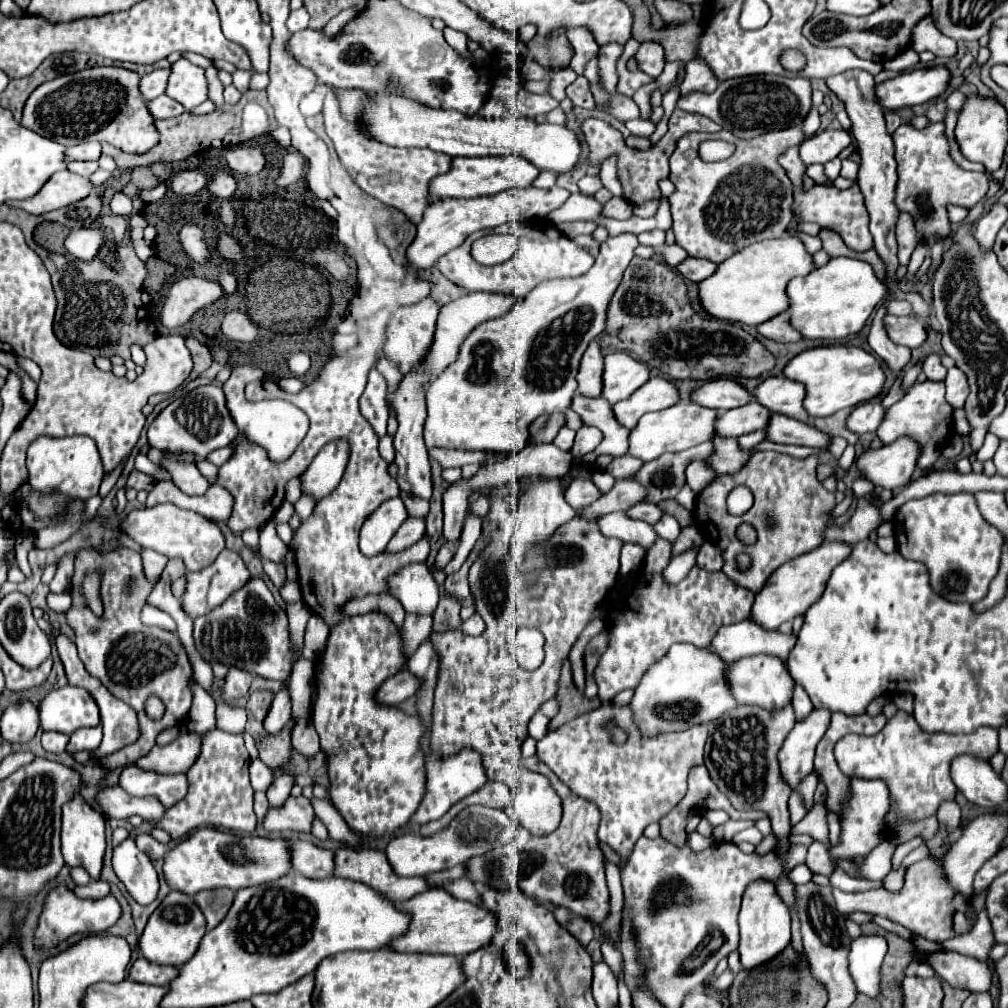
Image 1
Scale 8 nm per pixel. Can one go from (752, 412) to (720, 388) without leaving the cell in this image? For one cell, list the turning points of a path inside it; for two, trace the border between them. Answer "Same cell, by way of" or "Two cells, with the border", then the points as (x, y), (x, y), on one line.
Two cells, with the border (718, 412), (723, 412), (729, 409), (734, 409), (735, 407), (740, 407), (741, 405), (744, 405), (745, 403), (748, 403), (752, 400)

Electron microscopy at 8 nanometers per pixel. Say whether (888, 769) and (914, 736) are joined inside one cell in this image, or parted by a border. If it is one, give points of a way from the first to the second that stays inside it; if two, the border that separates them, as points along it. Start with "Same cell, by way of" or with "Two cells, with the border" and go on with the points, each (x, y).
Same cell, by way of (888, 744)

